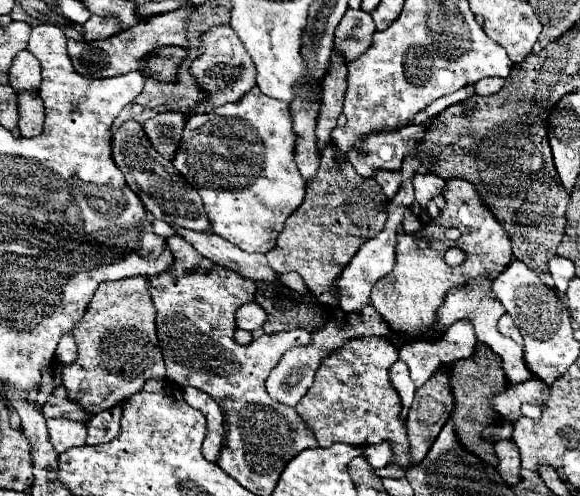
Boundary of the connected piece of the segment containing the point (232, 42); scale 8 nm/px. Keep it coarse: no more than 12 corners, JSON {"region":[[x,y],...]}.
{"region":[[231,26],[211,28],[191,74],[203,114],[255,86],[253,60]]}

